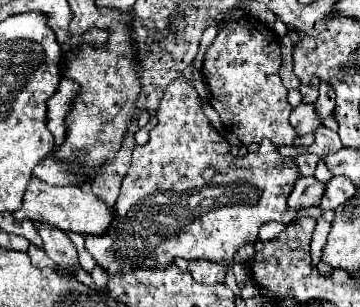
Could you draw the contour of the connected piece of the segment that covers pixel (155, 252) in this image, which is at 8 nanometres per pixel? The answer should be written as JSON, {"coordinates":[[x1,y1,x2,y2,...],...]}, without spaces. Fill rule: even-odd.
{"coordinates":[[179,76,171,82,157,108,159,124,149,132,149,142,145,146,135,146,131,156,131,166,123,176,121,194,115,202,115,222,111,230,99,236,85,236,85,248,95,258,109,276,127,274,135,268,163,268,171,266,177,256,193,262,197,258,207,258,209,262,219,262,229,266,233,254,249,242,257,240,259,228,265,222,293,222,297,212,287,208,287,196,293,190,295,180,301,176,297,164,281,156,275,144,263,140,259,150,237,158,229,152,227,140,209,126,207,116,199,104,199,96,193,86]]}

